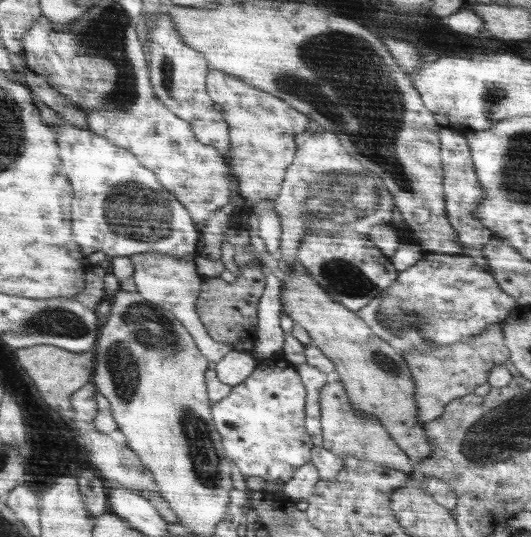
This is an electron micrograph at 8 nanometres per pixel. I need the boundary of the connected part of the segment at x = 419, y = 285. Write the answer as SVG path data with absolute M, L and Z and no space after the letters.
M425 252L412 267L399 271L389 288L356 314L393 348L410 352L432 350L431 345L424 345L426 338L436 346L470 340L488 326L505 321L515 308L515 298L505 294L494 276L474 258Z

